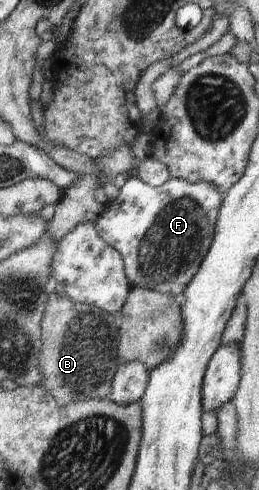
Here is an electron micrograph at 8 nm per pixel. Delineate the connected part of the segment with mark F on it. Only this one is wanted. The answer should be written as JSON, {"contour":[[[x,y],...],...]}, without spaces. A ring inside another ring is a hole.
{"contour":[[[132,173],[125,185],[117,190],[113,203],[106,204],[104,211],[96,218],[95,227],[99,237],[113,247],[122,258],[124,273],[130,288],[148,287],[159,293],[181,295],[191,277],[199,271],[203,259],[213,242],[216,220],[225,194],[207,181],[191,183],[187,179],[170,178],[158,187],[147,185]]]}

